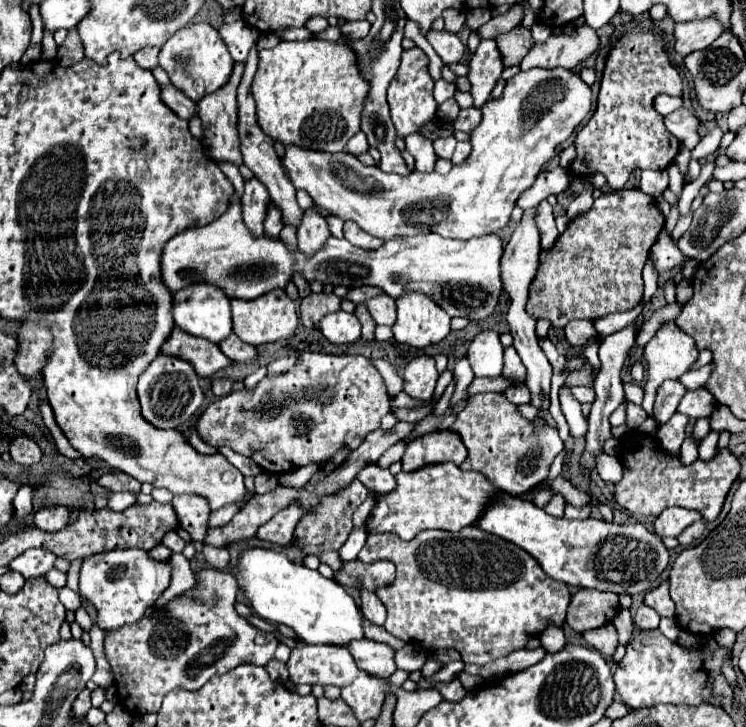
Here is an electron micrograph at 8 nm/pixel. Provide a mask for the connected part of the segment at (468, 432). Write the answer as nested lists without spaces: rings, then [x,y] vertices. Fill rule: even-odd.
[[[502,392],[472,394],[466,402],[466,408],[456,414],[456,422],[448,430],[456,432],[468,448],[468,458],[464,460],[464,464],[460,464],[460,468],[464,472],[482,472],[500,490],[512,494],[522,494],[542,484],[548,478],[552,460],[564,448],[564,442],[560,440],[556,428],[536,426],[526,420],[516,410],[516,404],[506,400]]]

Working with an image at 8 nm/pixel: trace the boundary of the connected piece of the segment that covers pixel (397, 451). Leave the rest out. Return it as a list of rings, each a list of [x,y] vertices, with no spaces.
[[[396,442],[392,448],[388,448],[382,456],[380,456],[380,460],[376,462],[380,468],[388,468],[390,464],[394,464],[394,462],[398,462],[400,458],[402,458],[402,454],[404,454],[404,442]]]

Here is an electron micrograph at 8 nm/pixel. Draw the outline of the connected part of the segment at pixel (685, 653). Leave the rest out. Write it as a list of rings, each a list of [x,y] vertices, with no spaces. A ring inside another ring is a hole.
[[[660,630],[638,632],[638,642],[626,646],[626,656],[616,666],[614,680],[618,694],[632,710],[652,708],[656,704],[700,704],[710,702],[712,686],[710,678],[720,674],[720,666],[726,660],[726,650],[718,648],[716,656],[710,656],[706,648],[684,650],[676,642],[668,640]]]

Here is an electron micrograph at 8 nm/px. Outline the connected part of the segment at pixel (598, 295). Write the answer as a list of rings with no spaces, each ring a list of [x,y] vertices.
[[[638,188],[632,190],[616,190],[604,192],[588,214],[572,220],[554,248],[554,252],[540,252],[540,268],[536,278],[530,284],[530,298],[526,304],[526,312],[532,318],[546,318],[552,326],[566,326],[570,320],[596,320],[608,316],[612,312],[632,310],[644,292],[642,284],[642,268],[648,258],[650,246],[656,242],[660,230],[664,228],[664,216],[658,210],[652,196],[644,194]]]

